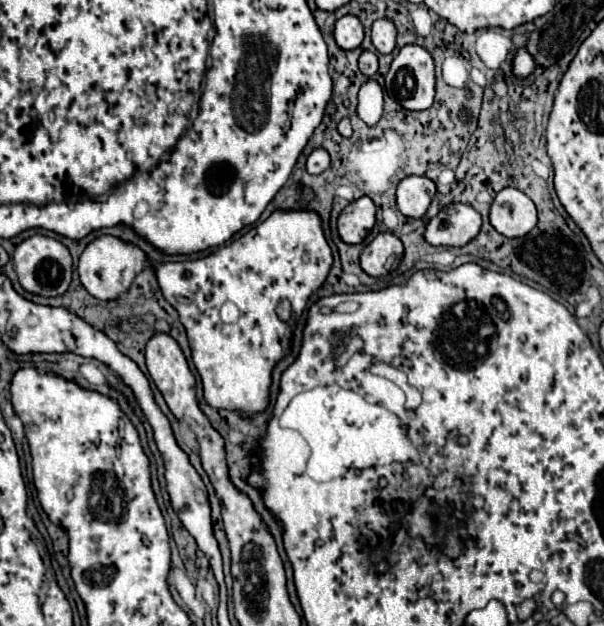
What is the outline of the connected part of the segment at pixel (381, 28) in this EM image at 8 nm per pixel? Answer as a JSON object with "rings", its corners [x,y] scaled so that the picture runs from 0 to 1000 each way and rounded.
{"rings":[[[631,29],[631,32],[621,32],[618,35],[618,51],[614,51],[614,61],[618,61],[618,70],[621,77],[631,83],[631,86],[647,86],[651,77],[654,77],[654,42],[647,32],[641,29]]]}

